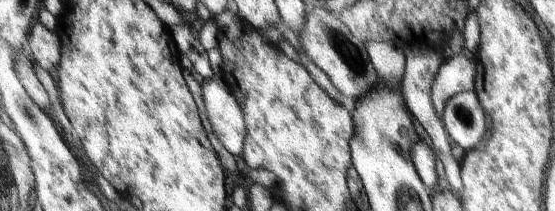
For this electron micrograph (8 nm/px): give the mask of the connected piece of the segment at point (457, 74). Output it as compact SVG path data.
M463 53L453 55L443 62L432 86L432 105L440 120L448 99L457 93L474 89L476 64L476 56L468 58Z

